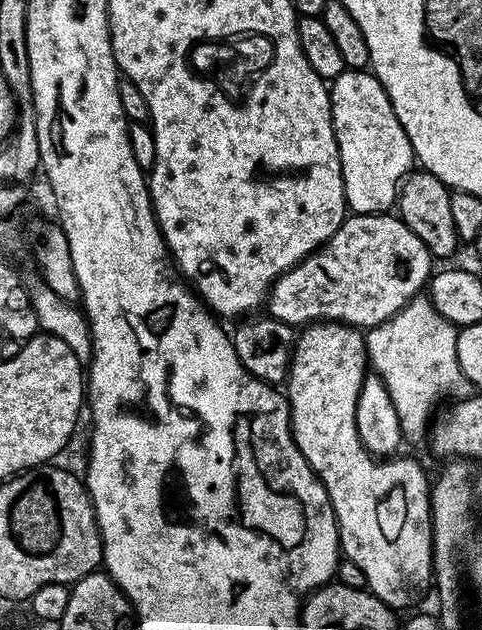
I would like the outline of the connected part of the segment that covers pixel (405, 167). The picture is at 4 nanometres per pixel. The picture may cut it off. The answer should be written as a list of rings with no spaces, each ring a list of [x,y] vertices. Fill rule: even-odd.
[[[346,69],[332,79],[329,86],[329,103],[333,117],[333,131],[341,157],[341,171],[345,181],[345,205],[353,214],[384,214],[396,203],[397,195],[406,174],[414,169],[413,149],[403,132],[403,124],[395,116],[395,108],[381,86],[376,74],[368,69]]]

